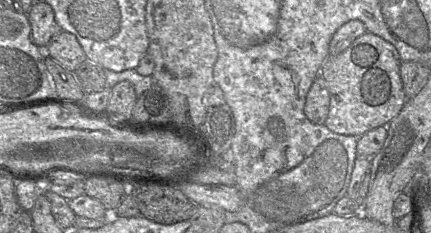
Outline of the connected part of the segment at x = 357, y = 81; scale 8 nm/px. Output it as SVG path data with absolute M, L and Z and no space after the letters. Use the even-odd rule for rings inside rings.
M366 31L357 37L344 51L329 56L321 67L321 76L330 94L330 105L325 126L341 135L360 137L369 130L388 123L401 111L407 101L400 77L401 58L397 49L378 35Z

